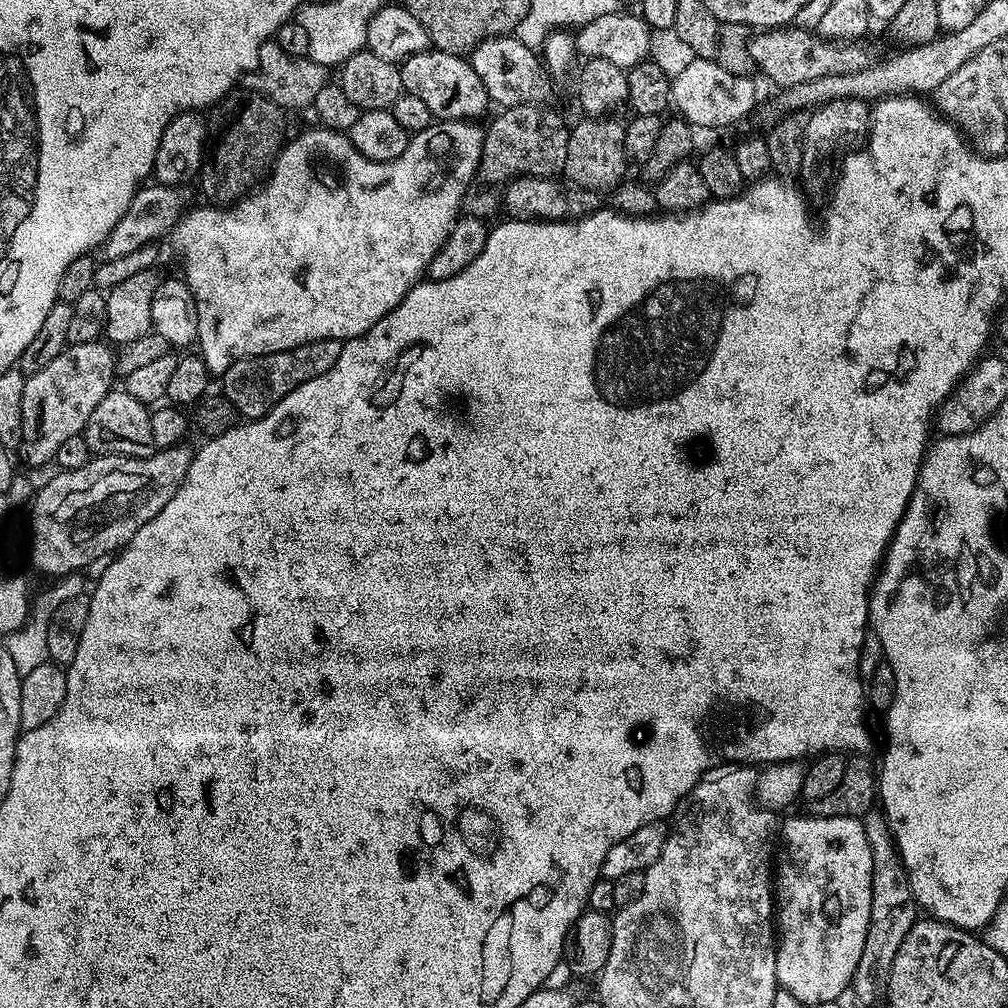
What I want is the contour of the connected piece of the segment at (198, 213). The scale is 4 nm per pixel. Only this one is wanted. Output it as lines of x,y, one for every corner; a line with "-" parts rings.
441,120
434,122
426,130
415,133
409,139
406,150
397,160
367,160
343,131
335,131
327,126
308,128
301,134
300,140
285,143
280,149
275,165
259,190
253,191
242,200
228,207
207,206
208,208
189,207
170,233
172,248
180,255
184,263
182,279
192,292
197,306
198,352
206,366
217,374
228,371
233,361
248,359
251,356
268,355
276,351
288,351
300,348
303,344
312,344
315,340
352,340
355,336
366,334
390,310
402,302
402,298
415,284
421,283
427,273
434,254
446,242
450,230
456,225
462,212
464,196
482,158
484,148
474,148
468,142
466,134
467,120

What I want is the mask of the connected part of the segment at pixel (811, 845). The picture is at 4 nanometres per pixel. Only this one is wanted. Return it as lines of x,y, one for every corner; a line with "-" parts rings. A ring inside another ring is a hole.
796,816
784,824
784,857
780,868
774,872
774,904
778,909
778,943
776,945
776,983
783,991
789,992
805,1006
811,1004
828,1004
849,991
855,976
855,967
862,955
865,945
867,927
870,925
871,908
871,848
864,833
864,825
857,818
834,818
833,816

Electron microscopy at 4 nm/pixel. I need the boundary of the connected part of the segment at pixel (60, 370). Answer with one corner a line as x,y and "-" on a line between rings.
95,340
85,344
68,344
42,370
25,379
22,390
22,452
36,464
52,464
58,448
66,438
83,433
94,406
113,389
112,376
117,375
117,353
107,343

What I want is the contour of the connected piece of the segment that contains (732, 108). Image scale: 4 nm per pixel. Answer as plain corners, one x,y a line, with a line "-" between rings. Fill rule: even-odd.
700,57
689,63
672,81
672,104
683,119
697,129
722,128
746,117
756,104
756,86
747,76
732,75
719,66
715,59
-
700,127
700,128
699,128

